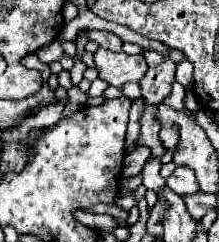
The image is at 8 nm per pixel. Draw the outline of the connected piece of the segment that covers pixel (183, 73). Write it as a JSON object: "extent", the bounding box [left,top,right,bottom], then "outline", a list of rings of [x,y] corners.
{"extent":[175,59,194,89],"outline":[[[182,59],[182,63],[178,64],[176,69],[175,80],[184,85],[186,89],[194,83],[194,75],[192,75],[192,63],[188,59]]]}

